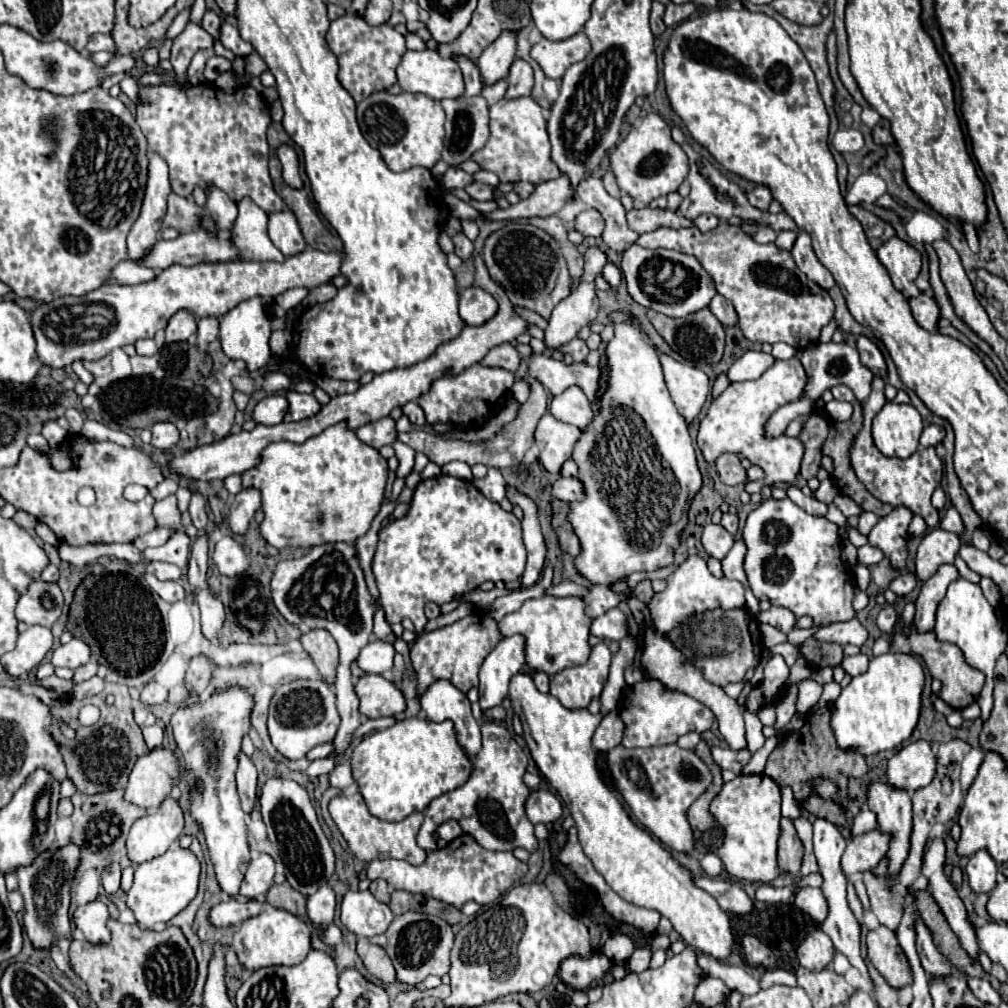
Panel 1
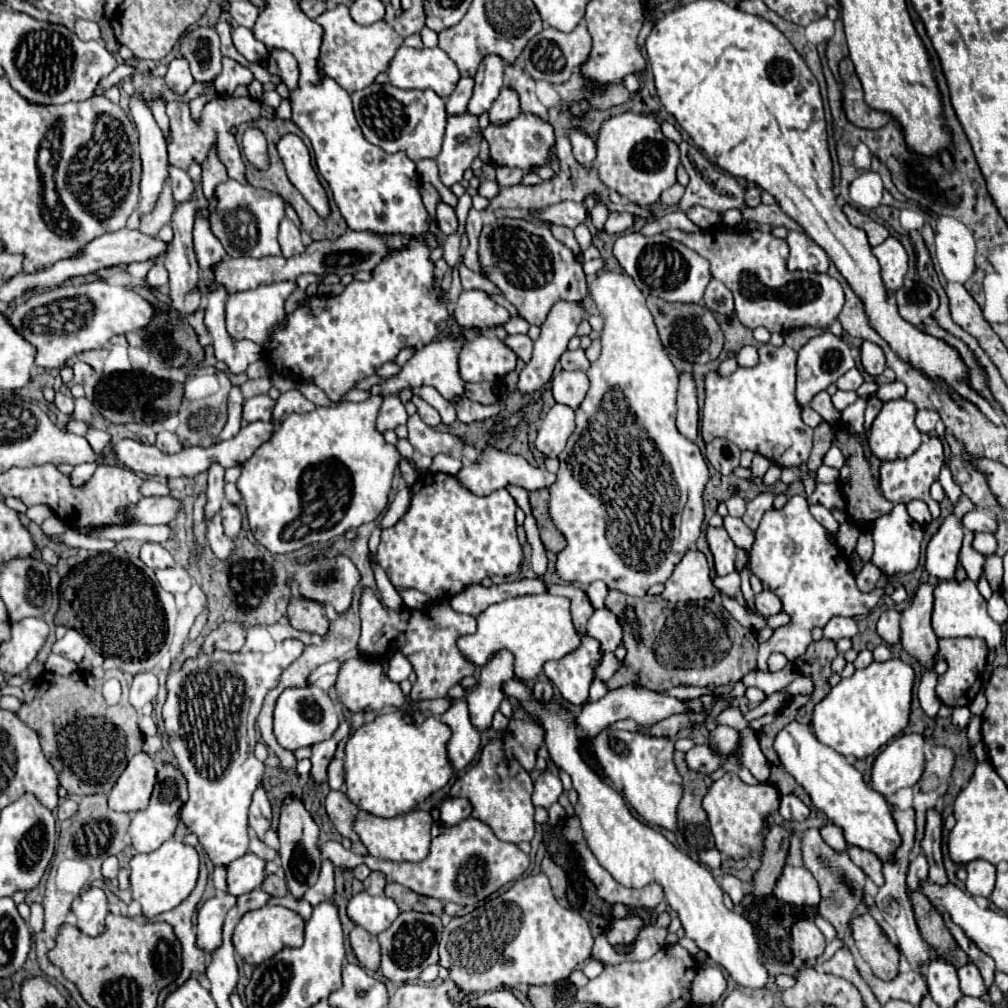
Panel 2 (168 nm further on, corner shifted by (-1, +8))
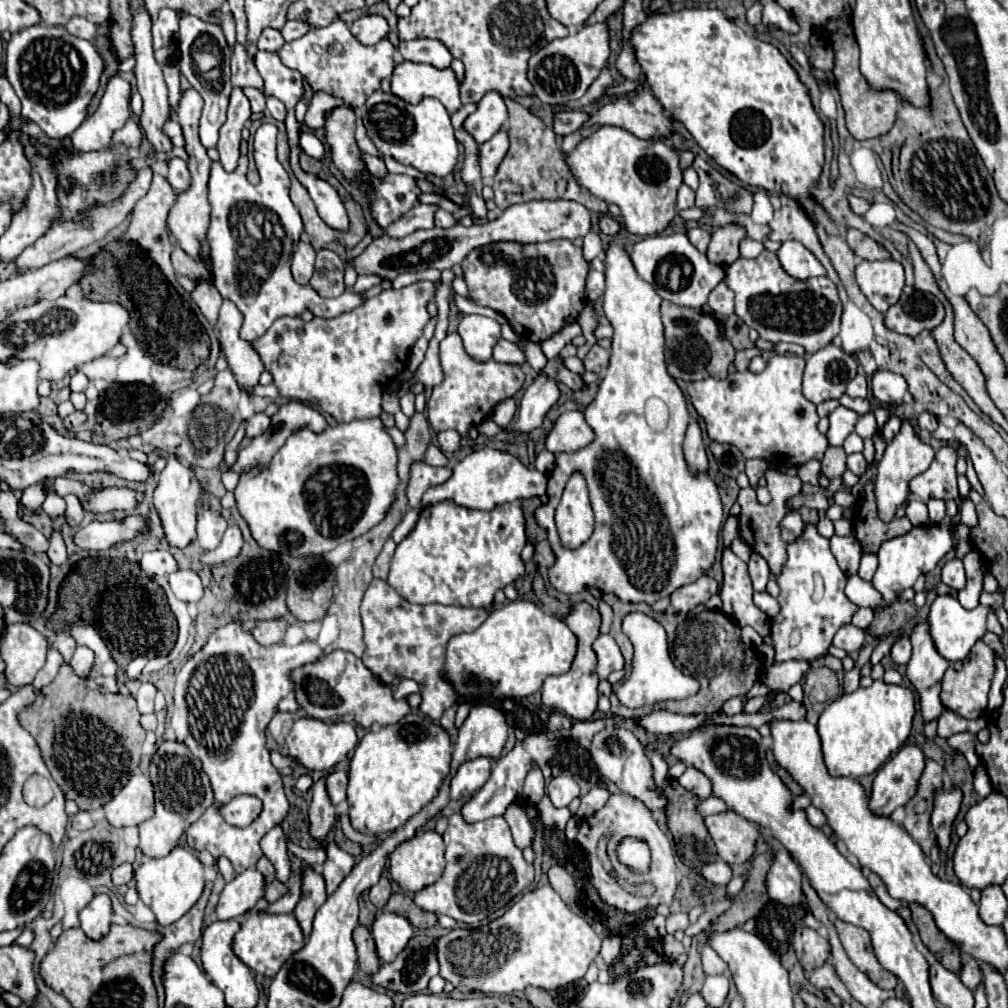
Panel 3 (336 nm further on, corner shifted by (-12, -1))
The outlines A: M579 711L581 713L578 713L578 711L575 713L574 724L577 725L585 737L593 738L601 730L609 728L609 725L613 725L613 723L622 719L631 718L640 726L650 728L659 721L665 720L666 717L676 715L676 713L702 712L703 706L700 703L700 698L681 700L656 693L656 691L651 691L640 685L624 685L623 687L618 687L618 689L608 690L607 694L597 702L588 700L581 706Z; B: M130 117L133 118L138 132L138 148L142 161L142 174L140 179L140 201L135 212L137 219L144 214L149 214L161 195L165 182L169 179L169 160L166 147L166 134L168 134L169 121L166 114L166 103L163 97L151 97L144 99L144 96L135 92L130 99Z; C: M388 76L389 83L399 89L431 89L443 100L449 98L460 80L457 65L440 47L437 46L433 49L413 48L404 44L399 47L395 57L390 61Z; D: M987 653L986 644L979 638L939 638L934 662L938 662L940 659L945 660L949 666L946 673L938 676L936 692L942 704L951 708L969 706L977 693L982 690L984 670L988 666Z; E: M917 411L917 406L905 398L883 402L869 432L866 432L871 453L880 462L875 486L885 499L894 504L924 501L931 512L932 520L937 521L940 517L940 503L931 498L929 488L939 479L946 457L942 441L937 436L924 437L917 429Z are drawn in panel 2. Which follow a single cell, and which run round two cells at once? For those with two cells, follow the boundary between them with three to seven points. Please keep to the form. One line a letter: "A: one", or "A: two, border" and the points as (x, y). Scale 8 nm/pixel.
A: one
B: two, border (144, 99), (143, 102), (152, 114), (156, 124), (165, 134)
C: one
D: one
E: two, border (923, 436), (919, 446), (911, 454), (891, 460), (881, 459), (879, 461)

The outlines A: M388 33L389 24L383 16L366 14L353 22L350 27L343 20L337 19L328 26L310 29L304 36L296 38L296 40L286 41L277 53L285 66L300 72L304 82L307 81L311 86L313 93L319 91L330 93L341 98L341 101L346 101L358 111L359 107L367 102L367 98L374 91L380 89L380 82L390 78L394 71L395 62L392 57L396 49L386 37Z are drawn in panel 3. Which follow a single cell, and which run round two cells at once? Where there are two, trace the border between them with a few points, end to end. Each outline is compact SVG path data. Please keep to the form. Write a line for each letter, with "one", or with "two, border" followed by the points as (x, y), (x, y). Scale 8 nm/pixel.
A: two, border (349, 27), (350, 32), (365, 45), (373, 44), (385, 37)

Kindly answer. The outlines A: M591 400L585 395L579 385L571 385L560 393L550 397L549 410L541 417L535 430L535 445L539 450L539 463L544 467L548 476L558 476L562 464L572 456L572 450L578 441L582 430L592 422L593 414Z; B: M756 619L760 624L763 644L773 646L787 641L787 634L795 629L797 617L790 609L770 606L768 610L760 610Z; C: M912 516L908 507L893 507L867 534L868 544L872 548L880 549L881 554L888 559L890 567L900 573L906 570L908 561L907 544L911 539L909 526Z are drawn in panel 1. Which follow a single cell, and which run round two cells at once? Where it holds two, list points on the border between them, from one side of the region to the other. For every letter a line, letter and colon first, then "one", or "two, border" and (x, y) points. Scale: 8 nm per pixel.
A: two, border (547, 411), (555, 418), (573, 424), (581, 430)
B: two, border (760, 624), (766, 623), (775, 626), (786, 634)
C: one

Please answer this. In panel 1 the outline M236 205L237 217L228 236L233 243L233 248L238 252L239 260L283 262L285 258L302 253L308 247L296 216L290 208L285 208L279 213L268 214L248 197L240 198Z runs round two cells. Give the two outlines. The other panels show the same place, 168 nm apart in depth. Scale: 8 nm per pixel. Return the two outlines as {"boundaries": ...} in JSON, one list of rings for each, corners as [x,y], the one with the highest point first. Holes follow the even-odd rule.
{"boundaries":[[[[248,197],[236,202],[237,217],[228,232],[233,248],[242,261],[285,261],[284,254],[277,249],[268,236],[269,214]]],[[[290,208],[279,213],[269,213],[267,230],[272,244],[284,254],[284,258],[302,253],[308,247],[296,216]]]]}

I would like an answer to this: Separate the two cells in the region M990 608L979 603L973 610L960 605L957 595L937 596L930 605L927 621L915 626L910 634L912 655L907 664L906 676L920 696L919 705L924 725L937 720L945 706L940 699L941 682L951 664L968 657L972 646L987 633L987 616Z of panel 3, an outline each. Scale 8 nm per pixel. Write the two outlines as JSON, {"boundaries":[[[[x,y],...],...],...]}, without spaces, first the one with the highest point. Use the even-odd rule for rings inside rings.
{"boundaries":[[[[957,595],[937,596],[930,605],[927,617],[928,632],[934,641],[938,654],[948,660],[950,664],[963,661],[968,657],[972,646],[980,641],[987,633],[987,616],[990,608],[979,603],[973,610],[966,610],[960,605]]],[[[927,621],[915,626],[909,637],[913,649],[906,676],[920,696],[920,712],[925,725],[937,720],[945,709],[940,699],[941,682],[951,664],[938,654]]]]}

